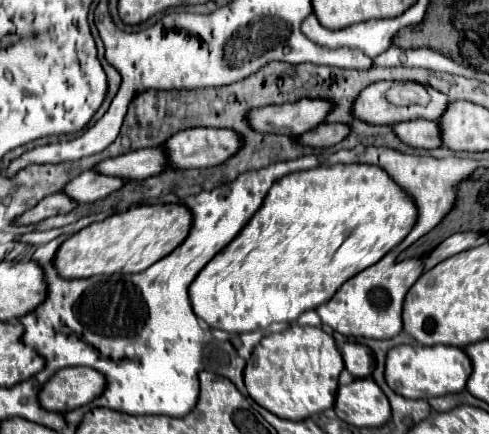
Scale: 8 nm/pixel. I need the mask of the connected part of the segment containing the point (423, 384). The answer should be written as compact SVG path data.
M393 346L385 360L385 380L393 392L403 398L433 398L461 392L471 376L471 360L455 346Z

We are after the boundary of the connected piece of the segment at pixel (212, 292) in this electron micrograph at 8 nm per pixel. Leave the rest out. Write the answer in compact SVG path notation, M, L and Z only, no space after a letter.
M333 164L293 172L279 178L265 196L265 204L243 226L237 240L215 254L189 288L189 300L197 318L225 332L263 330L273 322L291 322L299 314L331 300L343 282L381 260L413 228L417 208L413 200L387 176L369 164Z

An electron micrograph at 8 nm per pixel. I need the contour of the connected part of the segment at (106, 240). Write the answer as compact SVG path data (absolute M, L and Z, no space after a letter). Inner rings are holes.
M143 204L143 206L135 206L135 208L129 208L129 210L111 214L103 222L93 222L87 228L81 228L73 236L69 236L57 248L53 264L55 264L61 278L91 278L91 276L115 274L115 272L137 274L137 272L147 270L159 258L173 252L175 246L179 246L187 238L189 228L191 228L191 212L183 204L153 204L153 206Z

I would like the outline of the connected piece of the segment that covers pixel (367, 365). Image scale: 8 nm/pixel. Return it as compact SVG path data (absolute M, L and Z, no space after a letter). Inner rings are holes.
M347 342L341 348L341 356L345 362L345 370L349 370L349 374L353 378L369 378L371 376L371 354L369 354L367 346Z

